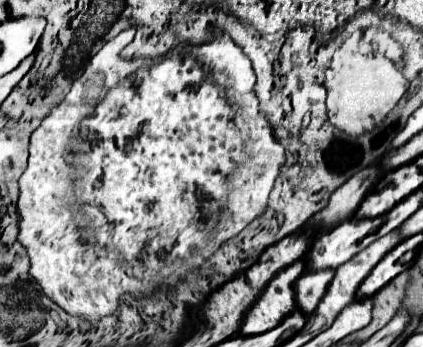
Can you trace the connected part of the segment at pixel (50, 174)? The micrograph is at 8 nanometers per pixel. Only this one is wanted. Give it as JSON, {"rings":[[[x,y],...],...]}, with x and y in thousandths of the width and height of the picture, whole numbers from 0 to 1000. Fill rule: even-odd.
{"rings":[[[317,78],[293,84],[270,112],[260,112],[227,159],[213,164],[213,176],[199,193],[199,210],[184,228],[175,228],[170,256],[156,274],[156,285],[76,383],[66,487],[47,510],[47,573],[43,573],[47,677],[43,677],[43,689],[66,718],[66,735],[76,752],[71,793],[99,821],[99,839],[165,908],[184,908],[203,925],[227,925],[246,908],[265,908],[279,890],[279,867],[293,844],[312,844],[312,850],[331,856],[331,850],[359,850],[359,833],[369,833],[378,821],[411,821],[426,798],[440,793],[440,781],[478,764],[478,729],[482,729],[482,746],[492,746],[534,689],[567,671],[591,637],[600,637],[624,608],[634,556],[643,545],[643,522],[652,516],[657,481],[671,458],[667,418],[643,401],[634,354],[629,354],[624,331],[615,326],[610,285],[596,268],[605,216],[596,205],[591,170],[520,84],[501,84],[501,89],[515,107],[506,107],[496,124],[482,124],[473,135],[449,135],[449,147],[440,135],[416,135],[411,147],[392,153],[388,164],[298,176],[284,164],[284,147],[317,112],[322,84]],[[492,285],[501,285],[496,303],[487,297]],[[175,481],[184,481],[184,493],[189,493],[184,510],[189,510],[194,533],[180,550],[175,591],[170,591],[165,550],[175,550]]]}

